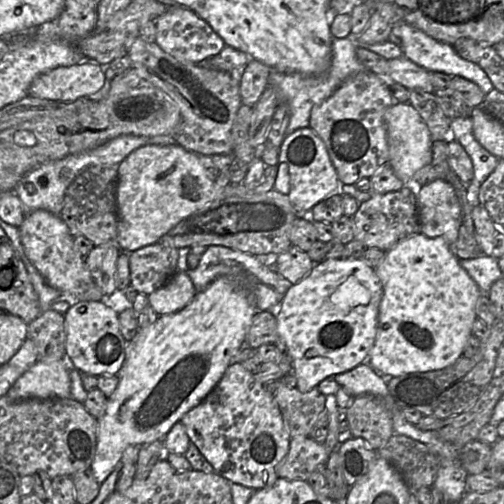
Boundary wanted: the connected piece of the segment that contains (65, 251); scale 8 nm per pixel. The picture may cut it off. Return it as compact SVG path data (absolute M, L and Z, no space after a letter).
M42 209L34 210L25 215L18 228L26 257L50 286L61 293L72 294L78 301L106 301L74 244L74 235L60 215Z

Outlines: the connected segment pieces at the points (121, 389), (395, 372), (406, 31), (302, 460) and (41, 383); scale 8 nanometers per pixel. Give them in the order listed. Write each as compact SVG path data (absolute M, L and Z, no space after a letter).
M221 276L196 293L180 311L160 315L154 323L137 329L135 336L127 343L125 360L118 373L119 384L108 397L104 415L98 419L96 453L90 468L100 485L120 462L128 446L142 446L163 440L172 426L180 422L185 413L200 404L218 385L231 365L232 357L245 345L256 311L238 282Z
M422 233L408 236L386 251L375 271L382 283L382 298L375 342L365 363L385 378L440 370L454 364L462 356L472 335L472 326L477 317L476 303L481 291L444 238L427 237Z
M397 22L393 26L392 35L401 39L403 56L428 72L441 72L450 76L463 77L477 84L484 94L494 89L491 80L481 67L460 57L453 48L453 45L437 41L405 22Z
M304 436L292 438L287 455L276 467L277 476L286 480L306 482L319 466L325 466L328 457L323 444Z
M39 359L15 381L6 396L13 400L69 398L71 397L69 369L67 360L45 362Z

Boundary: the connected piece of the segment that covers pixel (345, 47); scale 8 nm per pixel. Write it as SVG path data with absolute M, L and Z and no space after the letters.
M352 37L333 39L330 66L320 75L270 72L269 84L277 90L278 104L286 103L290 108L290 120L285 135L291 134L297 129L308 128L311 110L314 106L327 100L349 77L367 70L357 59L357 45L359 43Z

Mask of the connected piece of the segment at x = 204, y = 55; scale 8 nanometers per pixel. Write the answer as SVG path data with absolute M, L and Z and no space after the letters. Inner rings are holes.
M170 5L154 22L157 32L155 43L176 59L194 64L205 64L210 57L218 55L226 46L224 40L211 26L190 9Z

